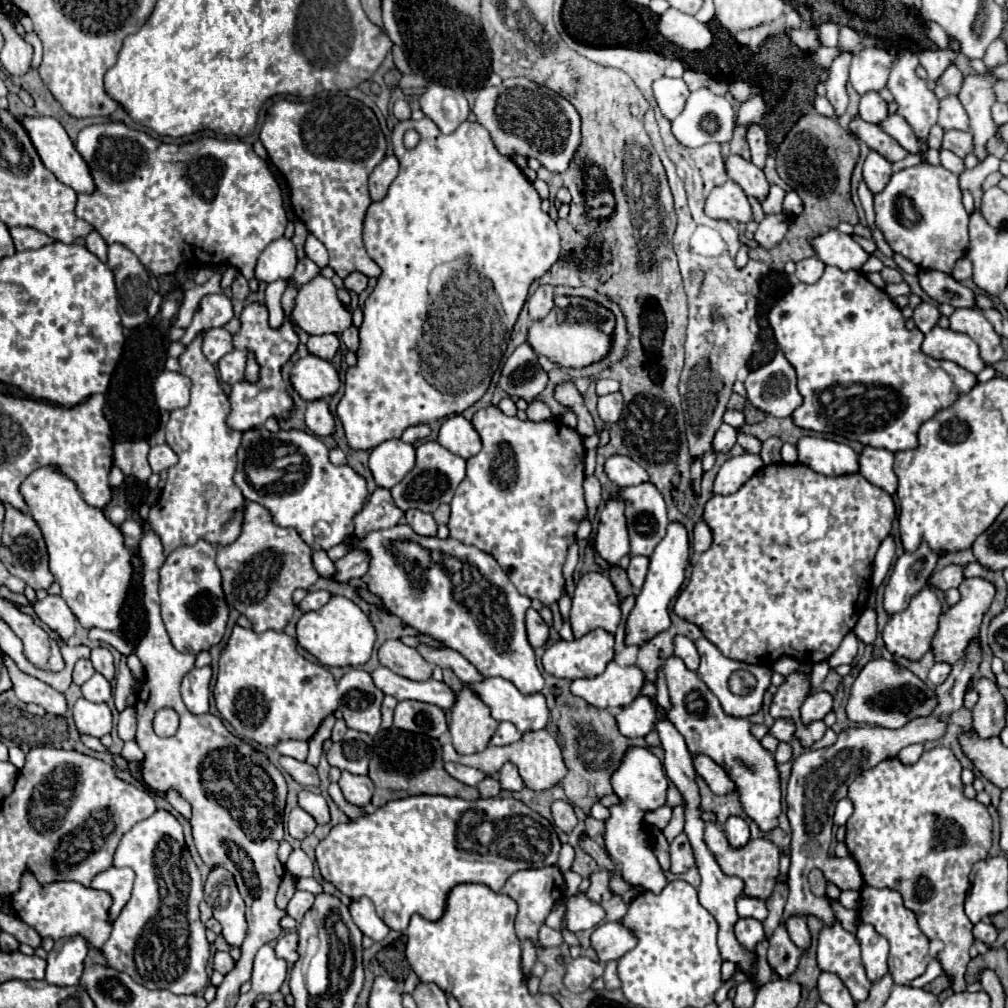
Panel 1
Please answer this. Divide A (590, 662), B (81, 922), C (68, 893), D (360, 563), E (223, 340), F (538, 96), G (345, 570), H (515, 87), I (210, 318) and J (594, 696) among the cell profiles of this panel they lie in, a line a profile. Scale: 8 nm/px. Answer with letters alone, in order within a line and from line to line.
A
B C
D G
E
F H
I
J

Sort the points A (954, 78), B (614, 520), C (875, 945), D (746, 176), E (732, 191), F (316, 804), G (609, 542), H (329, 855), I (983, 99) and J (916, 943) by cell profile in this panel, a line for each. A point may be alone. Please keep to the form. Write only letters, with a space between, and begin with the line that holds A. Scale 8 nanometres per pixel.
A
B G
C
D
E
F
H
I
J

